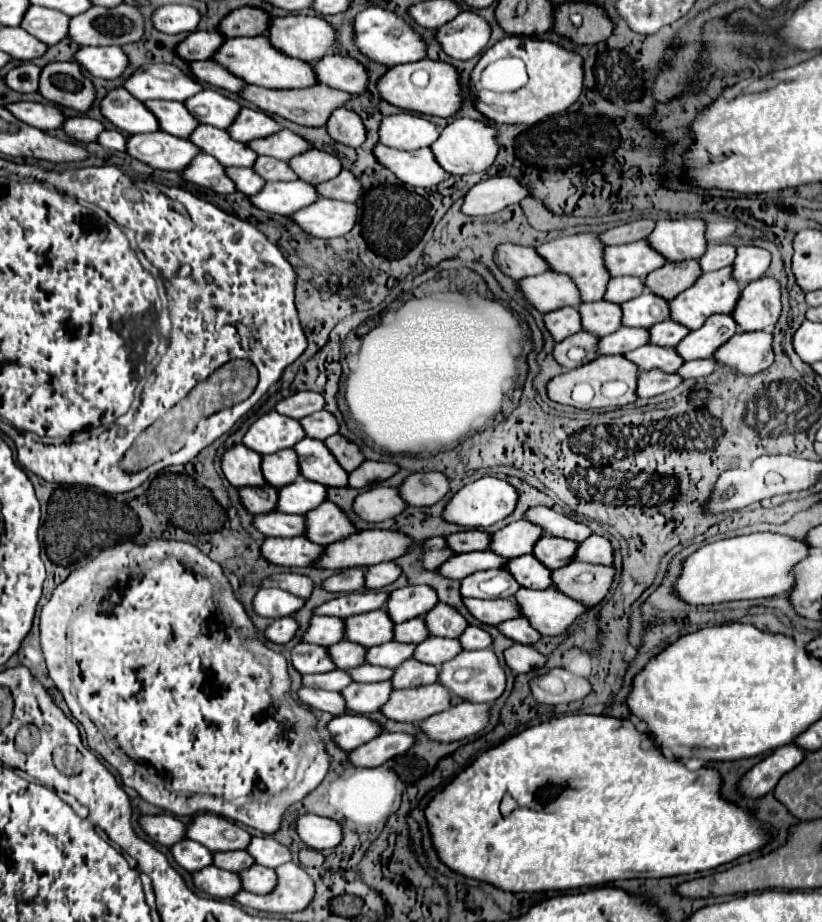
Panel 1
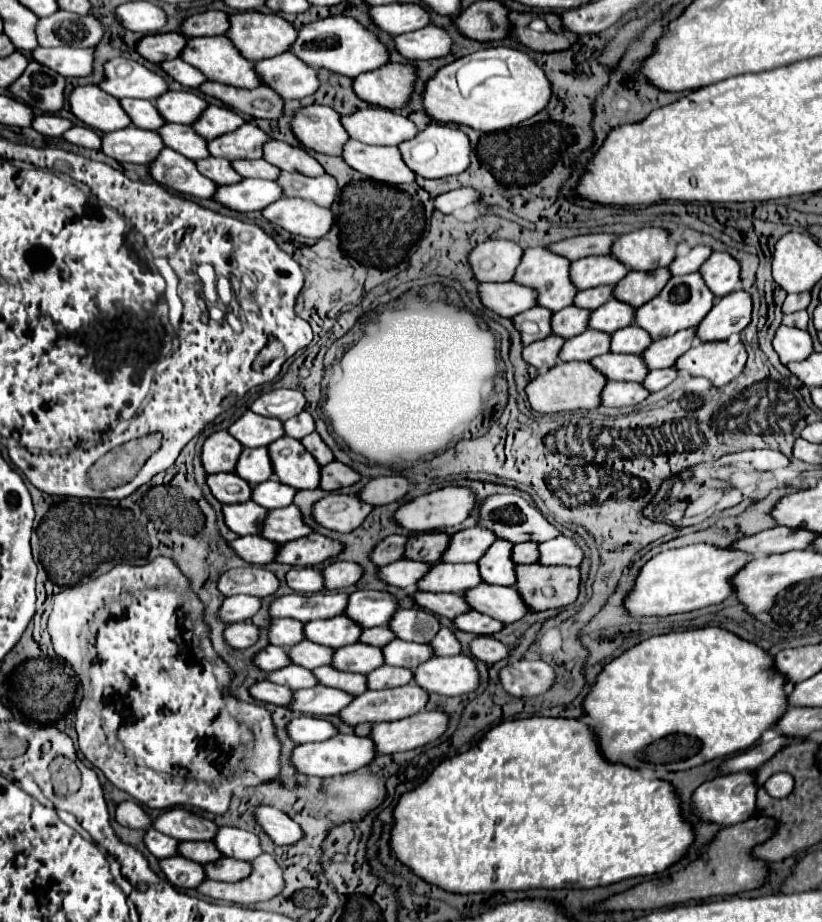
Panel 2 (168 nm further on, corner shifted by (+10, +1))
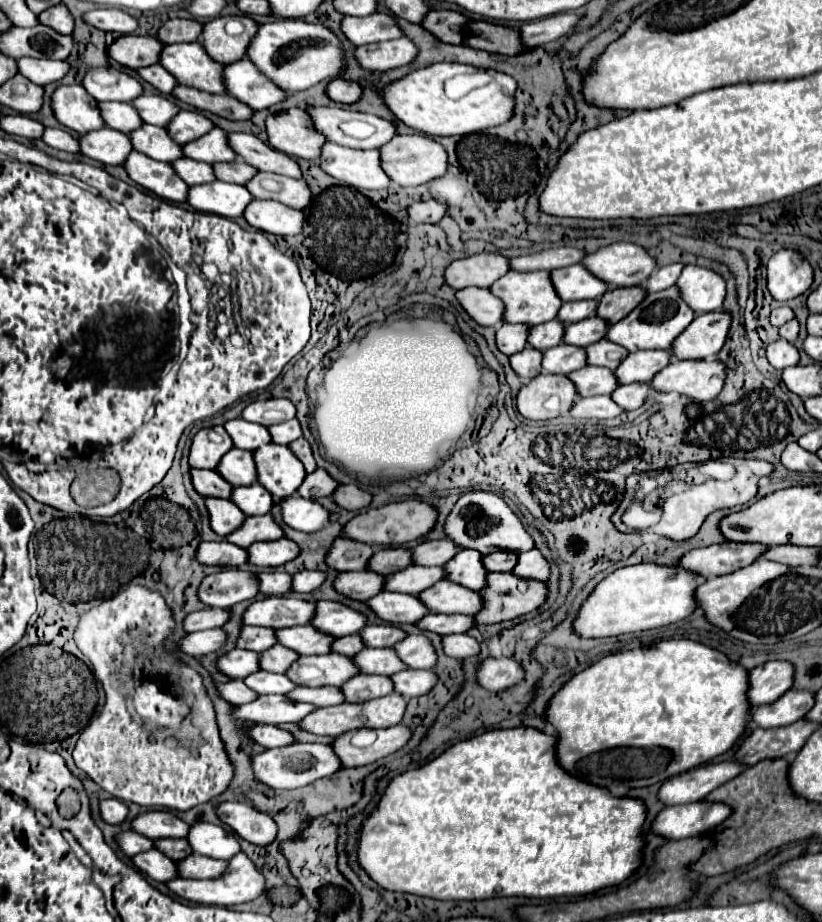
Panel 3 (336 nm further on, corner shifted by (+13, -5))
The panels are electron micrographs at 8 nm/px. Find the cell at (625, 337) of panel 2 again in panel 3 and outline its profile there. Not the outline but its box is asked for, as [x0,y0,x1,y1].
[587,339,627,371]

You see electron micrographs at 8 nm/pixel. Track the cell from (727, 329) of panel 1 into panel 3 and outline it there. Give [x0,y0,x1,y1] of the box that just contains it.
[615,349,673,385]

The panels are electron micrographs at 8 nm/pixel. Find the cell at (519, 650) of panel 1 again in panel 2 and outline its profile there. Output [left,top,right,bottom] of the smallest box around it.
[470,635,508,663]

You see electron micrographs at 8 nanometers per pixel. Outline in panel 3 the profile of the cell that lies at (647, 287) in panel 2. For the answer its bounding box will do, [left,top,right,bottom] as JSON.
[597,285,647,323]

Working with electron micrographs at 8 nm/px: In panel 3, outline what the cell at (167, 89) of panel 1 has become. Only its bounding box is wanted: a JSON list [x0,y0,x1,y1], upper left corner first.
[83,67,143,101]

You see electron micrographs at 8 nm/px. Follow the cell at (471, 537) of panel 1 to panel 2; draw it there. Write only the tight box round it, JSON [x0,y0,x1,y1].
[404,533,448,563]

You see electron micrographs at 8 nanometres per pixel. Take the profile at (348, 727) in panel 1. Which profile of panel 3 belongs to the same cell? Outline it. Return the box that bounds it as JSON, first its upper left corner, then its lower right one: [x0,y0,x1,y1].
[249,725,297,749]

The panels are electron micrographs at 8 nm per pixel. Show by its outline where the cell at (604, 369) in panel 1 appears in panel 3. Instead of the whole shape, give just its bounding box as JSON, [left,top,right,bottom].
[517,375,577,421]

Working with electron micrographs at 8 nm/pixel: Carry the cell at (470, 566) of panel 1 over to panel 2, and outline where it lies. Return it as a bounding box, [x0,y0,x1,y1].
[378,559,428,591]

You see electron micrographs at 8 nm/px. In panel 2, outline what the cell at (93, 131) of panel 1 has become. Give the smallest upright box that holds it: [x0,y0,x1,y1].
[32,115,72,137]

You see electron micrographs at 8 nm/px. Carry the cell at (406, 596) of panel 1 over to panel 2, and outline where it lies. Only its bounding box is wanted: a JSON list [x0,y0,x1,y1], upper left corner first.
[344,591,398,629]

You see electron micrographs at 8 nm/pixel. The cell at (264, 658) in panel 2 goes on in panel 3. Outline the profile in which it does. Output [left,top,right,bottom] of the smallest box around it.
[217,649,261,679]

